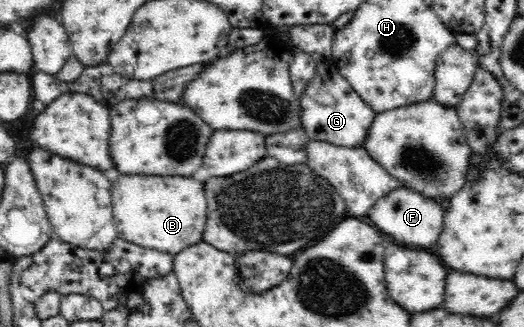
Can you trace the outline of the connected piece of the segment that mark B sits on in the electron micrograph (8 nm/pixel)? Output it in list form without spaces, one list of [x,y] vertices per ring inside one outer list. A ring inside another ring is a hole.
[[[119,176],[117,182],[113,182],[113,196],[112,196],[112,210],[114,216],[114,223],[117,227],[118,234],[121,238],[131,241],[137,246],[151,250],[159,250],[159,252],[166,252],[167,254],[176,255],[181,252],[184,248],[194,245],[202,240],[202,236],[205,230],[207,220],[207,198],[205,198],[205,192],[203,192],[203,184],[195,182],[193,178],[181,178],[181,176]]]

